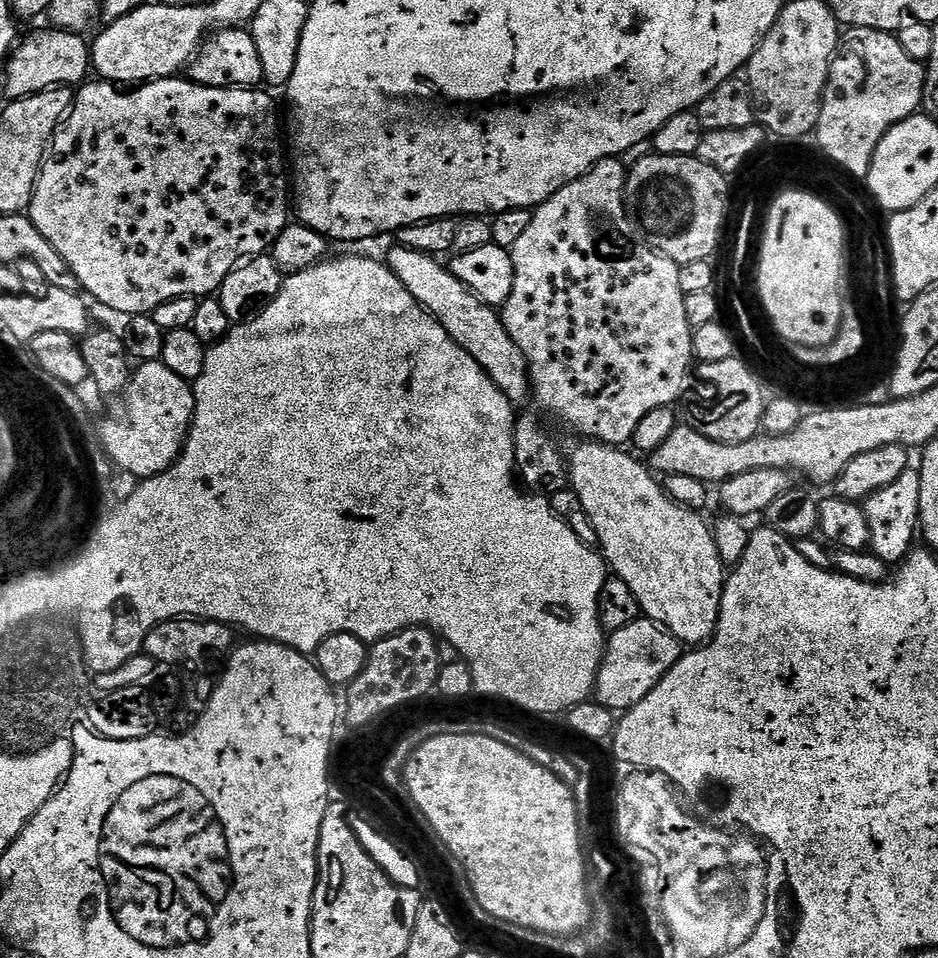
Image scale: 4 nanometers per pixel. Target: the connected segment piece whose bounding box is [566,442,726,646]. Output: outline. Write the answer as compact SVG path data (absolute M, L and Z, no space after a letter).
M599 442L580 443L584 444L573 450L572 457L567 457L566 476L570 488L576 491L581 510L588 515L600 539L598 548L607 567L620 576L630 590L634 590L634 598L638 598L641 613L660 627L667 628L681 645L699 646L711 640L716 632L716 623L720 621L726 566L718 558L718 546L714 546L709 521L704 521L705 517L701 513L691 512L686 506L671 500L653 469L645 461L644 465L642 461L635 460L640 458L631 451Z

